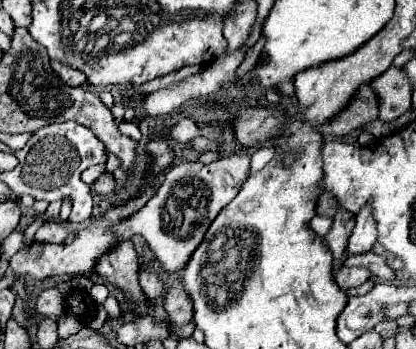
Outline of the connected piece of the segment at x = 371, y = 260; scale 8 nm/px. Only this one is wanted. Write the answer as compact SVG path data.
M368 251L368 253L364 253L364 255L352 255L352 257L348 257L348 261L346 261L344 265L348 265L348 267L352 267L352 265L366 267L366 269L370 269L370 273L372 273L374 277L378 277L378 279L396 281L394 271L386 265L384 257L380 257L380 255L372 253L372 251Z

